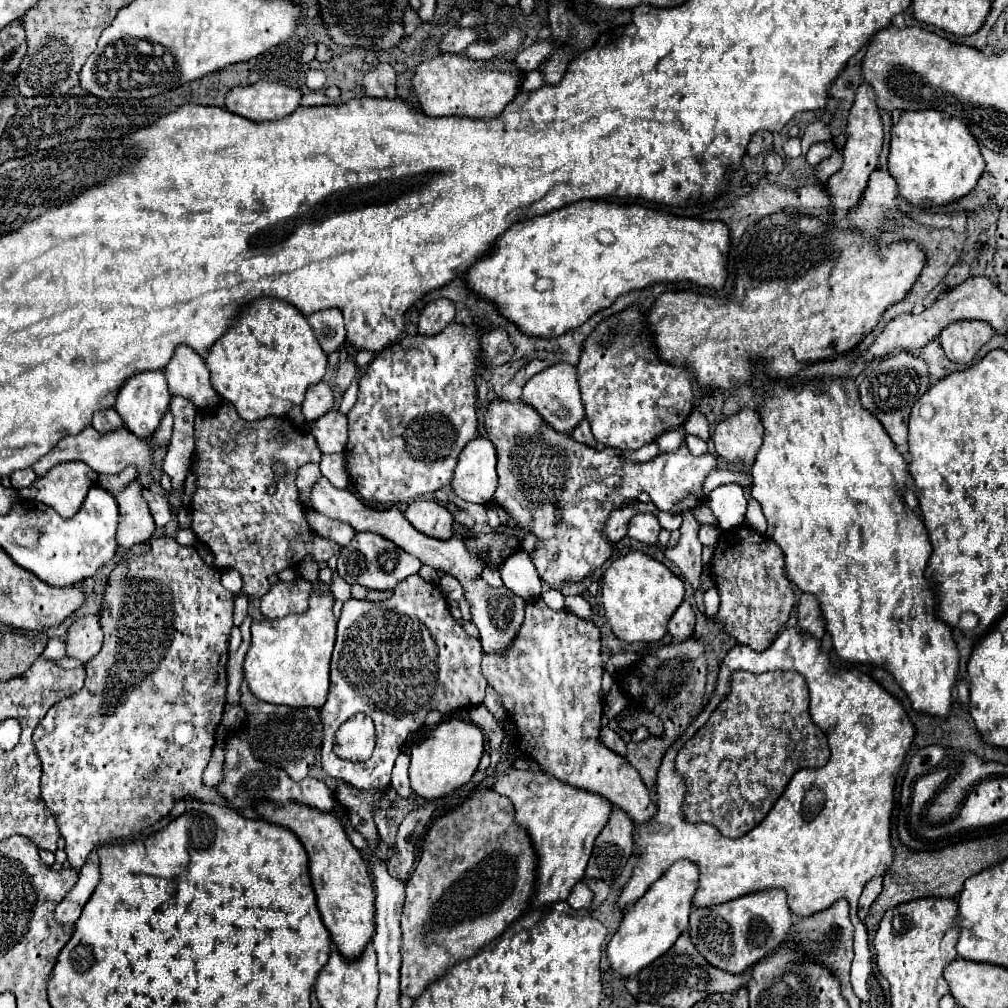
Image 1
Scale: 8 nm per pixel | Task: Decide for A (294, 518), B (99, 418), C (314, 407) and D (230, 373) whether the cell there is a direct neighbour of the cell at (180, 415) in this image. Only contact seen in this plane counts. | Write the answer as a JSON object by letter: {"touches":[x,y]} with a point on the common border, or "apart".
{"A":{"touches":[194,440]},"B":"apart","C":"apart","D":"apart"}

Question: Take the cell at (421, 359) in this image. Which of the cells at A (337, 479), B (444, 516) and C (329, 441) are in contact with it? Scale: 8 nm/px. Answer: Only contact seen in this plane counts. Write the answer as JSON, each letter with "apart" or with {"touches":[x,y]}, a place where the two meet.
{"A":{"touches":[346,470]},"B":{"touches":[420,497]},"C":{"touches":[347,433]}}

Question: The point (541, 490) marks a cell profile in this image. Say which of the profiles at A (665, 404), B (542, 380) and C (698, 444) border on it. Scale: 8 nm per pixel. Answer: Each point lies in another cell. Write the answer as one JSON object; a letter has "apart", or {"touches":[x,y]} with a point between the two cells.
{"A":{"touches":[614,447]},"B":{"touches":[542,418]},"C":{"touches":[691,452]}}

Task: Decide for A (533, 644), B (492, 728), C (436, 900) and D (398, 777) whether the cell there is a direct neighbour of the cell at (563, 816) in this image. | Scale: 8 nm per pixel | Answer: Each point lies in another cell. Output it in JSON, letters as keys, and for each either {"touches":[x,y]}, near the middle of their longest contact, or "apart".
{"A":{"touches":[576,787]},"B":"apart","C":{"touches":[527,835]},"D":"apart"}

